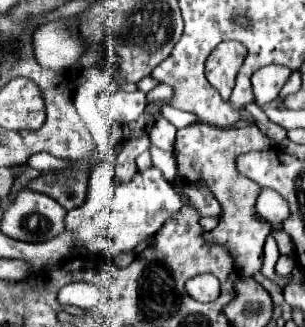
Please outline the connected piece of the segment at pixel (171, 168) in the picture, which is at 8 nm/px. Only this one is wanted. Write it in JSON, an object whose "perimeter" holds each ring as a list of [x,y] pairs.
{"perimeter":[[[151,146],[151,156],[153,156],[153,166],[157,166],[159,170],[163,170],[163,174],[167,178],[177,178],[177,162],[175,156],[171,152],[163,152],[155,146]]]}

